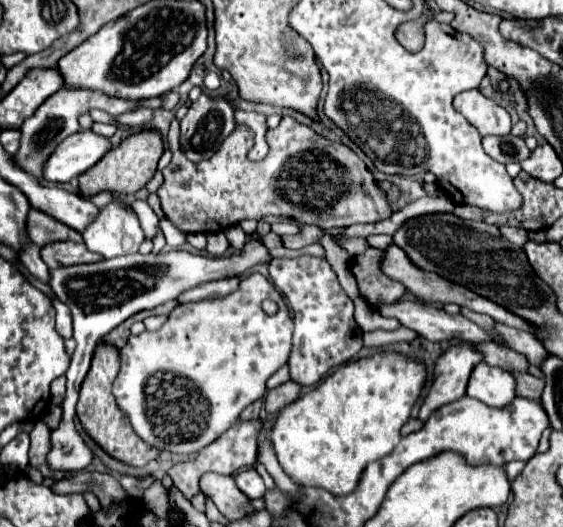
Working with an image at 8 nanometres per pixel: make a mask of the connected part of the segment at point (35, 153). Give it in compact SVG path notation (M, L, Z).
M60 89L58 93L50 95L50 99L46 99L46 103L42 103L42 107L38 107L38 111L26 119L26 123L20 127L22 131L22 147L16 151L16 159L18 165L22 165L22 169L30 171L34 177L42 179L40 169L42 163L50 157L50 151L54 151L54 147L66 139L68 135L78 131L78 117L82 113L88 113L90 109L102 109L110 115L118 115L118 113L126 113L132 111L136 107L134 101L124 101L124 99L114 99L114 97L106 97L98 91L84 91L84 89Z

